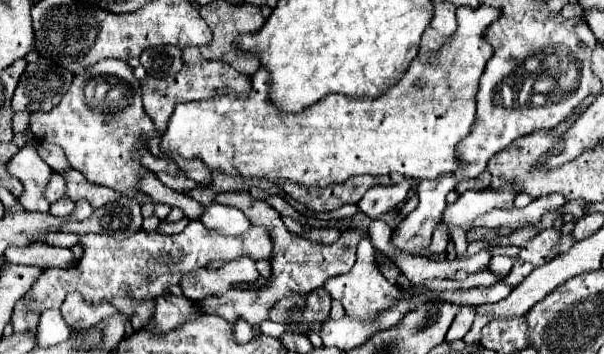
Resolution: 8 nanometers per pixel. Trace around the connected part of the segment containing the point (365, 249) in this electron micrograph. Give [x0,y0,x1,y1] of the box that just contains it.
[323,238,417,318]

